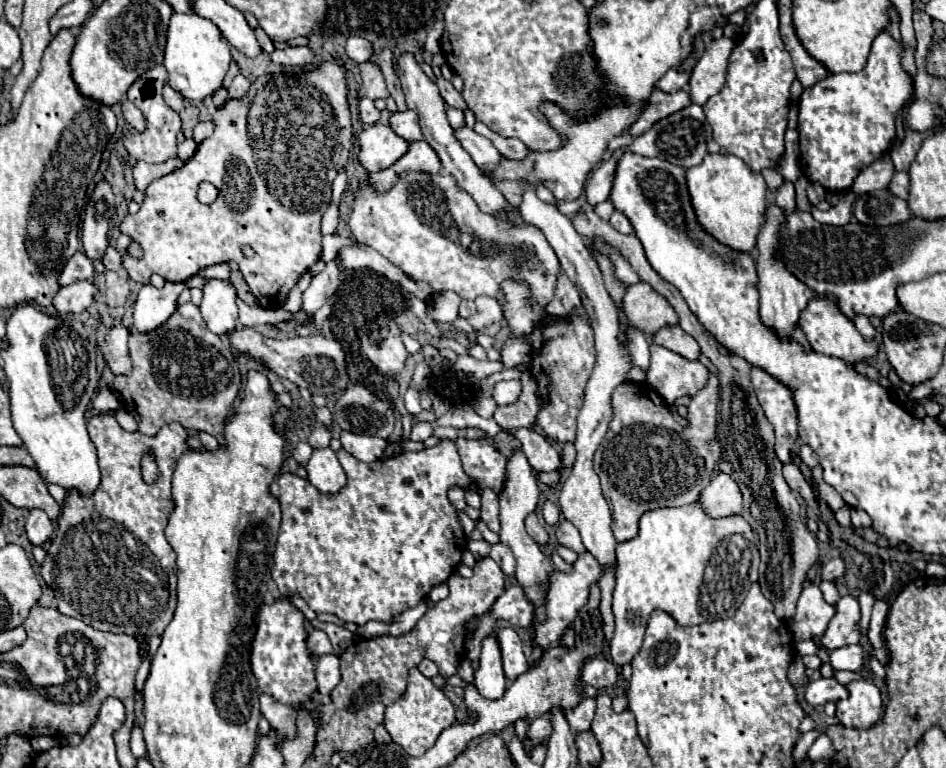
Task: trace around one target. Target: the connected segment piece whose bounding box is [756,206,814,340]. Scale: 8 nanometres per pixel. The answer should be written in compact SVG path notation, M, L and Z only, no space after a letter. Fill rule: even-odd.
M772 206L768 208L766 214L766 224L762 226L760 234L758 234L758 258L756 258L756 274L758 274L758 292L760 292L760 320L766 328L770 328L778 338L788 340L792 338L792 332L800 320L802 310L808 306L808 302L814 298L812 290L808 290L808 286L804 286L798 278L792 278L792 274L788 274L788 270L784 270L784 262L780 262L776 258L776 250L778 250L778 232L782 228L786 214L778 208Z

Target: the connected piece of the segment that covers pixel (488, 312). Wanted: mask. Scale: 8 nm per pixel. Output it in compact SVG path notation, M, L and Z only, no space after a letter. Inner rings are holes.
M480 296L480 298L476 298L474 302L476 302L476 306L478 306L478 314L472 316L472 318L468 320L468 324L472 326L474 336L478 336L478 334L482 332L482 328L486 328L486 326L502 320L502 314L500 314L500 306L498 306L498 302L496 302L494 298Z

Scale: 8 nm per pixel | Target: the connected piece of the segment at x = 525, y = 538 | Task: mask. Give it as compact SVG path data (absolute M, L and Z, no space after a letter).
M514 450L514 454L508 458L506 478L504 478L504 486L500 490L500 524L502 524L500 542L510 546L514 556L516 556L516 564L518 564L516 566L516 580L518 580L520 586L524 586L528 600L536 606L534 620L536 618L544 618L544 598L546 598L548 580L550 580L550 574L552 574L550 558L540 552L538 544L526 534L526 528L524 528L524 518L530 512L536 510L538 496L540 496L538 482L536 482L536 476L534 476L524 452L522 450Z

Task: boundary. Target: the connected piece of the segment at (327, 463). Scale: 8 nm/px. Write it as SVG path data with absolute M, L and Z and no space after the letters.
M330 448L314 450L306 472L310 484L324 494L336 494L346 486L346 474Z

